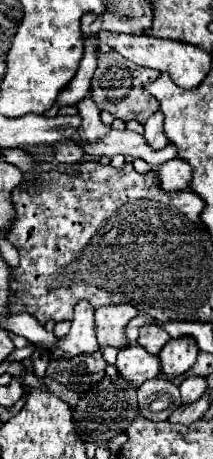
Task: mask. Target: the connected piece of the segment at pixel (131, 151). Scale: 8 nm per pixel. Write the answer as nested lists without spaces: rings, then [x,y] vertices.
[[[110,129],[108,135],[94,143],[78,141],[78,145],[84,149],[84,153],[94,157],[114,157],[114,155],[130,155],[132,159],[144,159],[150,165],[160,165],[176,157],[176,147],[166,145],[160,151],[152,151],[148,143],[144,143],[144,137],[134,131],[114,131]]]

